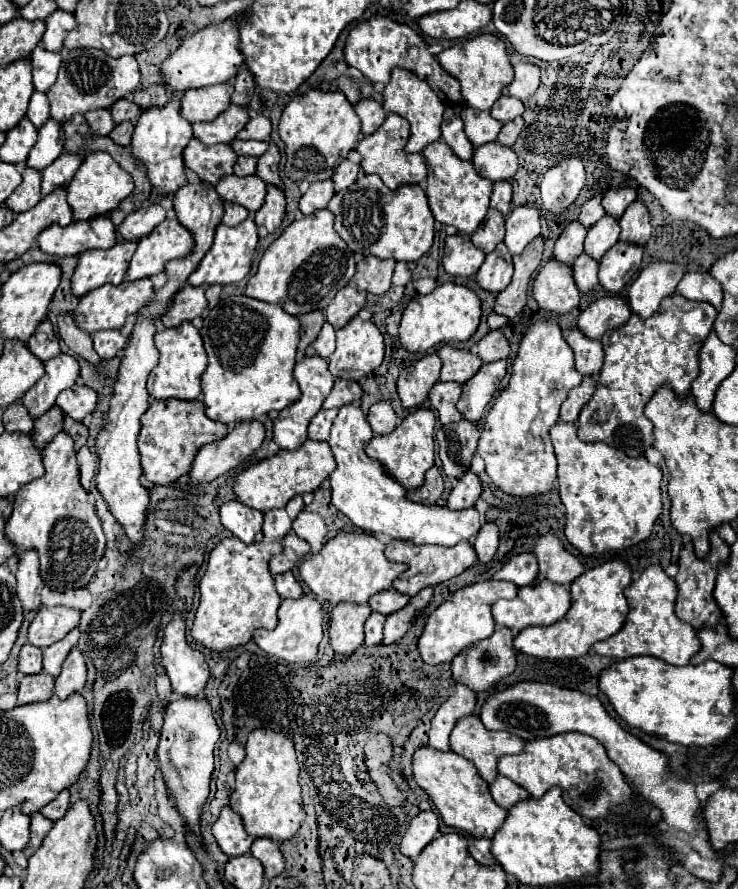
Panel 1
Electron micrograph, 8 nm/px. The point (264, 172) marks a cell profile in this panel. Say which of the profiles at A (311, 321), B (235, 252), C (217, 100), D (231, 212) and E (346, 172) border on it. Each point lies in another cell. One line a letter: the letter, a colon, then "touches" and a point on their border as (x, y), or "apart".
A: apart
B: apart
C: apart
D: apart
E: apart

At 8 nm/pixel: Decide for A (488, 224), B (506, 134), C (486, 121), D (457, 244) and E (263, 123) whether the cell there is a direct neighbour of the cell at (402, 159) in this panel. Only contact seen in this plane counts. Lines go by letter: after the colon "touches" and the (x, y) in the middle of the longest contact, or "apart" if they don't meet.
A: apart
B: apart
C: apart
D: apart
E: apart

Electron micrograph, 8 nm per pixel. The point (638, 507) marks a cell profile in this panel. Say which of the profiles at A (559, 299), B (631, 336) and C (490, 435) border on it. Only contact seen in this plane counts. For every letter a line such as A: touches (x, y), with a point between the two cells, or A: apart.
A: apart
B: touches (605, 443)
C: touches (554, 451)

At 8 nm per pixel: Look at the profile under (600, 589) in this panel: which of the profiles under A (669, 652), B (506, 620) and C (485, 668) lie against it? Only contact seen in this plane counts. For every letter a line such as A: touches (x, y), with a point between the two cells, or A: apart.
A: touches (624, 617)
B: touches (553, 622)
C: touches (512, 644)

